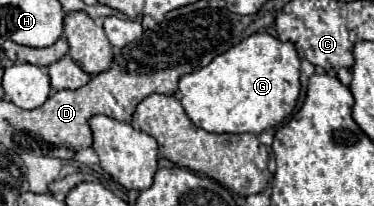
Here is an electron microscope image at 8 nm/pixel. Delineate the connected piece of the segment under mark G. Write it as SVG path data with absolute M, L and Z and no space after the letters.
M256 32L248 38L244 38L240 44L236 44L230 50L226 50L224 54L216 56L208 66L200 68L196 72L184 74L180 78L180 86L176 92L188 118L198 128L202 128L206 132L214 132L214 134L224 134L224 132L260 134L266 128L274 128L292 114L292 110L296 108L296 102L298 102L298 94L300 94L300 58L298 58L294 46L290 46L290 42L282 42L266 32Z

